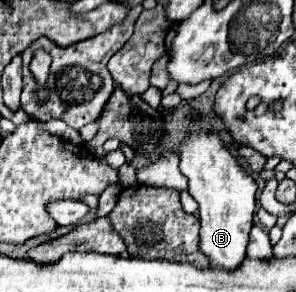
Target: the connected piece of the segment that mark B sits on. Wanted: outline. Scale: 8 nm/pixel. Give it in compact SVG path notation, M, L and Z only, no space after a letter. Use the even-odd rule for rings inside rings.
M193 125L179 147L179 169L187 177L189 195L199 203L201 251L209 257L211 267L237 269L245 259L249 231L255 213L255 179L237 163L223 145L221 137L207 125Z

